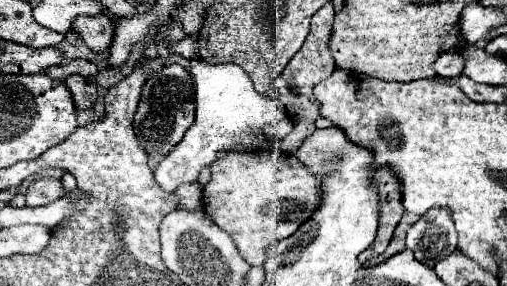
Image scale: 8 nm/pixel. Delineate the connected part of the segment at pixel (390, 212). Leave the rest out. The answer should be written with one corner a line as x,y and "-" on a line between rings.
379,169
373,173
373,185
377,185
379,189
379,231
377,231
377,237
375,241
371,243
371,247
367,247
361,255
359,255
359,261
361,263
367,263
369,259
381,255
391,237
393,237
393,231
403,215
403,205
401,205
401,185
397,181
397,177
387,169

